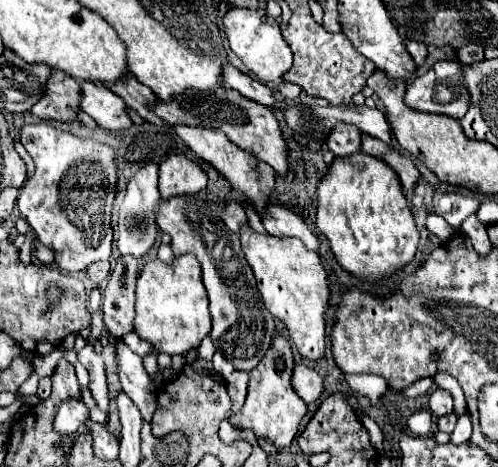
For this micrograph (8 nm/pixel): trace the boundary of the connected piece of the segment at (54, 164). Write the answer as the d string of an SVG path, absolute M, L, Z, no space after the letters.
M47 122L23 126L21 144L33 158L35 172L23 184L17 198L17 208L25 216L29 226L35 230L37 240L53 250L57 268L65 272L81 272L97 260L107 260L111 256L111 240L113 240L109 220L111 220L111 206L115 200L115 182L117 182L115 152L109 146L75 138L69 132L61 132Z

